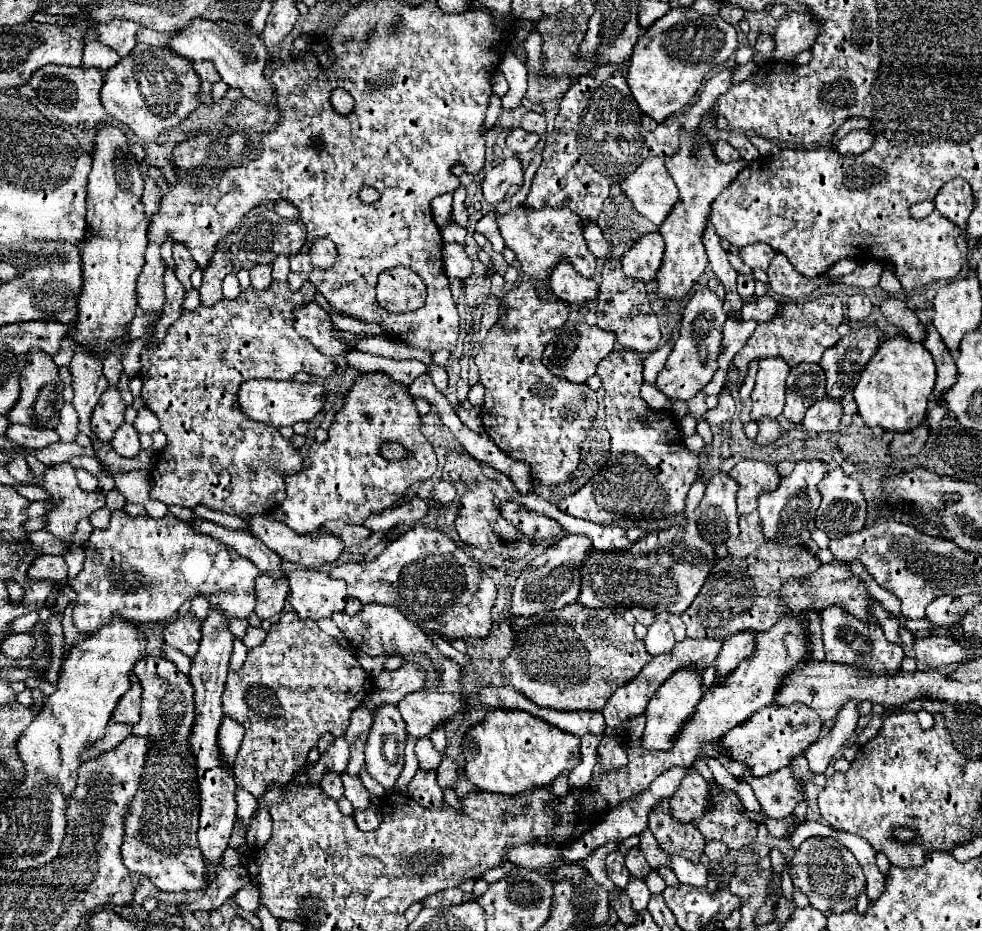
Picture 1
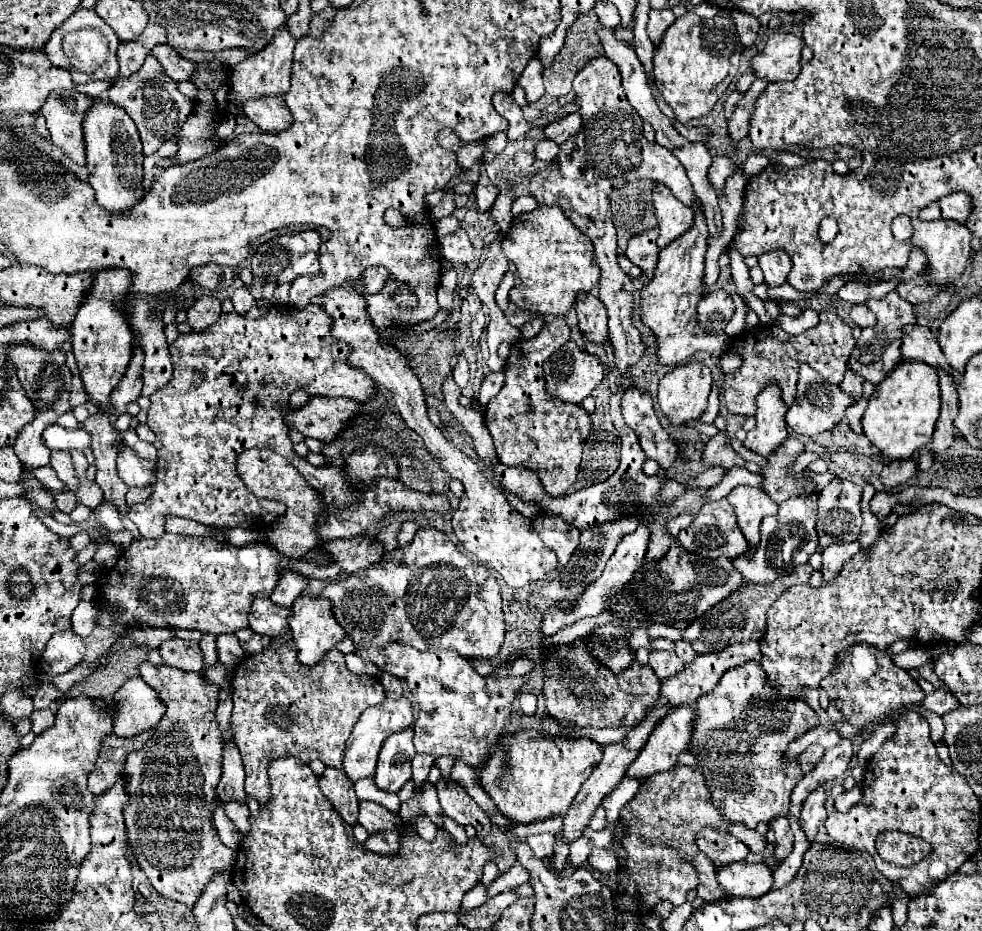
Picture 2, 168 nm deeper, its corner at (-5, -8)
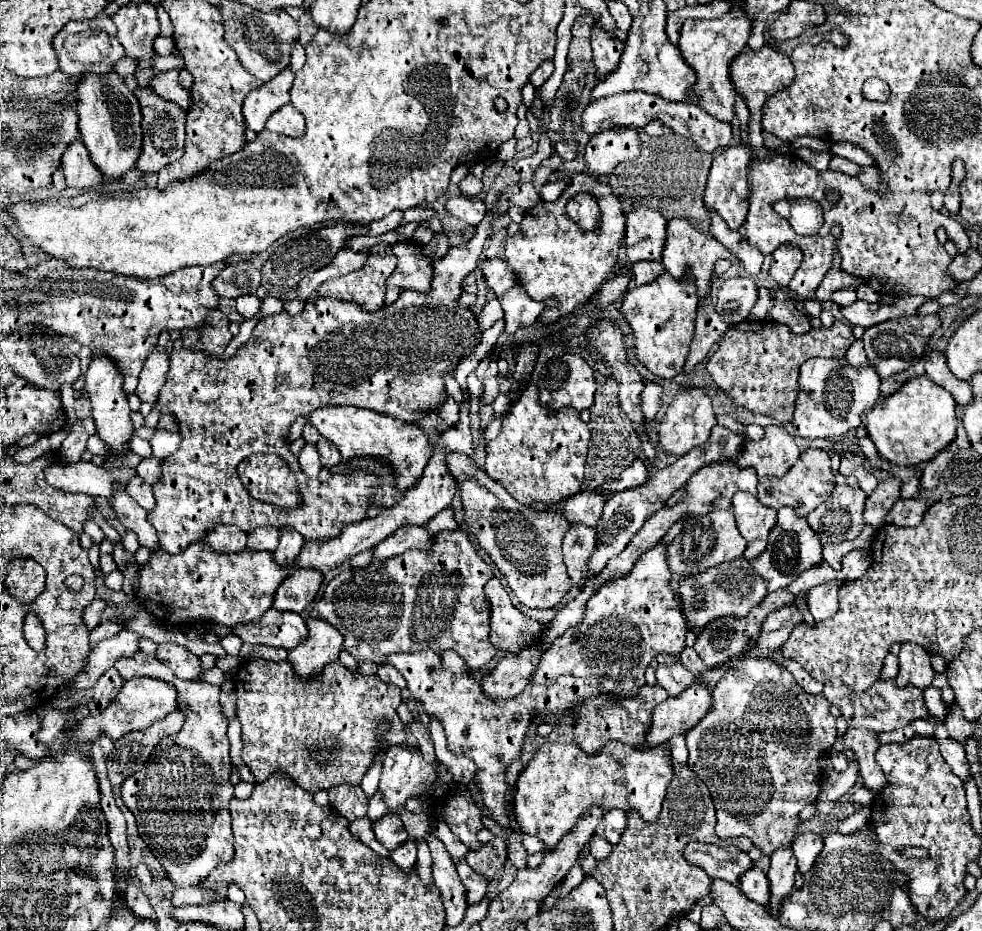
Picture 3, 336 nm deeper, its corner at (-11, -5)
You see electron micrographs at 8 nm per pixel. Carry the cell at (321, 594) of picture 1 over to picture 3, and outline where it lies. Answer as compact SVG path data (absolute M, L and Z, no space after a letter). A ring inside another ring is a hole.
M307 617L309 639L303 645L297 645L287 655L293 671L301 679L313 679L323 673L323 667L337 661L343 649L343 635L337 629L331 629L327 621L311 621Z

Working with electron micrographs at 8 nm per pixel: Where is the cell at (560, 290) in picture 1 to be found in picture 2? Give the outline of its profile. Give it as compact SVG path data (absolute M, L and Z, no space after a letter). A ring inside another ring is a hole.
M579 292L575 298L575 312L579 318L579 328L591 342L601 344L607 340L607 310L597 296Z

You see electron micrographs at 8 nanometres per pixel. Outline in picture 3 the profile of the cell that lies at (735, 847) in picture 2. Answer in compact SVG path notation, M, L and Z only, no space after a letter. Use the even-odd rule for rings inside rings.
M689 843L683 857L691 865L703 869L711 879L723 879L731 885L739 885L741 873L753 867L749 855L733 845L715 847L707 843Z

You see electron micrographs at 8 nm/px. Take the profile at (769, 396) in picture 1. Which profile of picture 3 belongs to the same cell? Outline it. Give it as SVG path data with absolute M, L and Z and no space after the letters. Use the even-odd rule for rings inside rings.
M765 427L763 441L747 441L741 457L737 459L739 469L753 467L759 477L783 477L799 459L799 447L795 439L781 427Z

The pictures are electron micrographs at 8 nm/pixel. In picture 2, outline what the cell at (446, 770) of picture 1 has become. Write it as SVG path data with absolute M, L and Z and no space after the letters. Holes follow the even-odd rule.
M439 778L439 782L435 784L437 792L439 792L439 800L441 800L441 808L443 812L457 820L459 824L471 824L477 828L477 836L479 840L483 840L489 834L491 828L491 820L487 818L487 814L475 804L475 800L467 794L467 790L451 780L451 778Z

